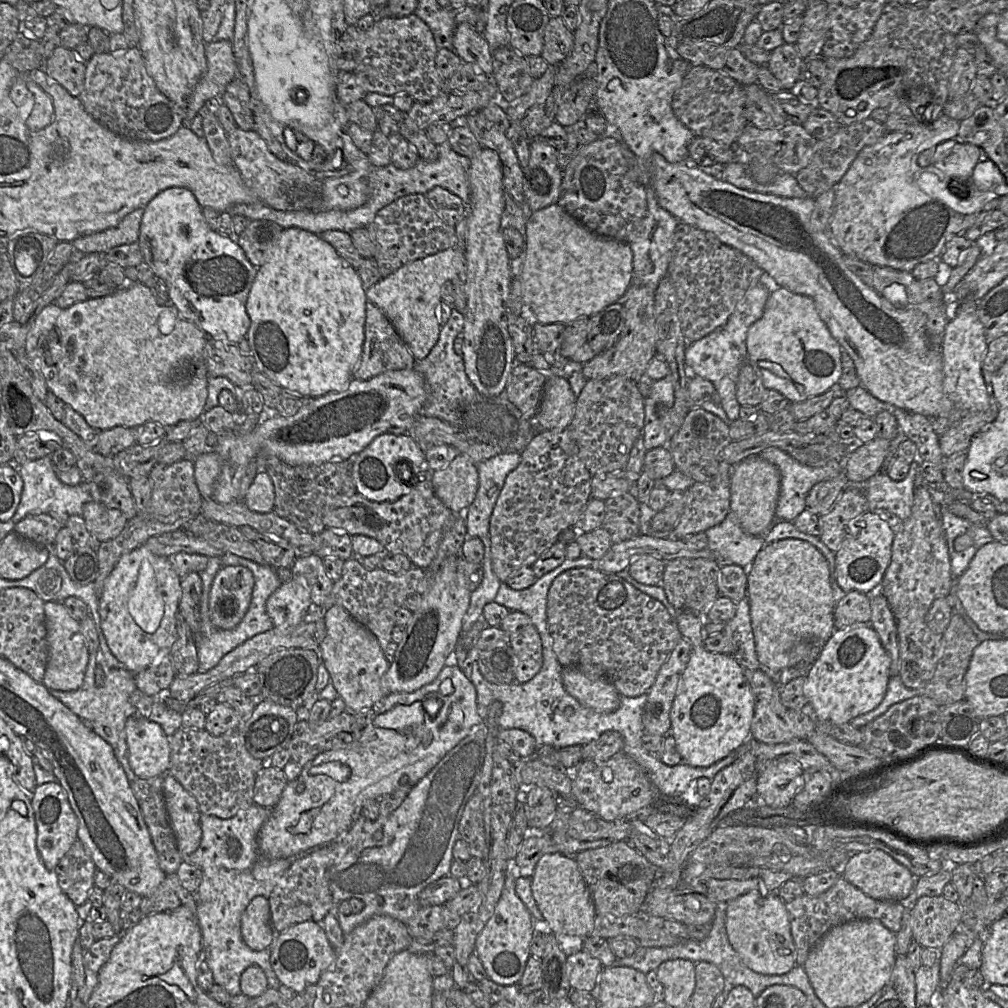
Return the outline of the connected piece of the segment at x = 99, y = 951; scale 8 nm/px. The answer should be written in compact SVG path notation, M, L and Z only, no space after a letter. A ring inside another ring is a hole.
M116 934L111 938L96 940L84 952L85 994L83 996L83 1002L85 1005L98 984L98 974L101 967L108 961L113 948L120 940L120 936L121 934Z

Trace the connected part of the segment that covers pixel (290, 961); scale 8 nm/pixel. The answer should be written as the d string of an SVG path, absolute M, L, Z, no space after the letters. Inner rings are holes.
M313 921L295 924L276 934L276 939L270 947L270 963L276 976L282 985L296 993L301 993L306 987L317 983L321 974L336 960L335 949L330 944L322 923Z

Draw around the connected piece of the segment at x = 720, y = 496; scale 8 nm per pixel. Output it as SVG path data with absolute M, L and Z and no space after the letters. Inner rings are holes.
M719 462L717 477L708 483L695 482L684 492L684 510L672 535L684 540L720 524L729 514L733 465Z

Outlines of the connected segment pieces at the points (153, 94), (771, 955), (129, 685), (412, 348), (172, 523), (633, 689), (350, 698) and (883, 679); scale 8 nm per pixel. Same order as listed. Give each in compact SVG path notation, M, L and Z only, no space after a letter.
M138 47L121 53L99 53L86 62L84 88L78 97L85 111L112 132L137 141L158 141L183 125L185 109L169 100L149 76Z
M751 891L727 903L726 932L745 966L763 975L783 975L796 966L789 914L778 894Z
M90 653L83 684L80 688L74 691L51 689L49 693L62 702L80 719L86 719L92 722L92 731L112 747L114 755L122 766L128 781L133 782L138 779L138 777L134 774L129 765L125 724L129 717L136 715L136 709L130 703L131 694L138 689L135 684L134 674L125 668L111 668L109 674L106 675L104 684L102 686L97 686L95 684L95 662L96 653Z
M457 246L416 259L366 291L366 299L374 303L389 319L416 361L423 360L438 341L441 289L445 281L460 278L465 281L465 251Z
M183 459L171 465L157 463L151 470L149 479L152 496L145 514L137 514L128 520L125 528L116 538L100 544L97 551L99 570L93 582L98 598L106 579L123 555L142 546L151 537L182 529L187 522L200 514L202 497L195 481L193 461Z
M572 568L558 575L552 582L547 597L547 621L548 631L553 640L553 651L562 667L577 667L585 674L605 675L614 685L620 695L637 697L652 687L661 667L667 661L674 648L683 639L677 625L664 605L655 598L639 591L623 578L613 573L602 572L592 568Z
M342 606L324 612L326 637L319 647L320 660L330 674L330 682L350 713L376 706L384 698L381 678L390 666L376 636L357 622Z
M869 624L850 625L850 626L847 626L846 628L839 629L837 631L836 631L836 628L833 627L833 632L834 634L827 641L819 657L810 668L806 676L803 692L804 692L804 695L808 699L808 703L812 704L818 719L830 721L834 724L850 723L850 721L853 718L866 714L872 711L873 709L875 709L883 700L886 690L887 690L887 685L890 679L890 676L889 676L890 658L888 654L886 653L885 649L882 647L877 633Z

